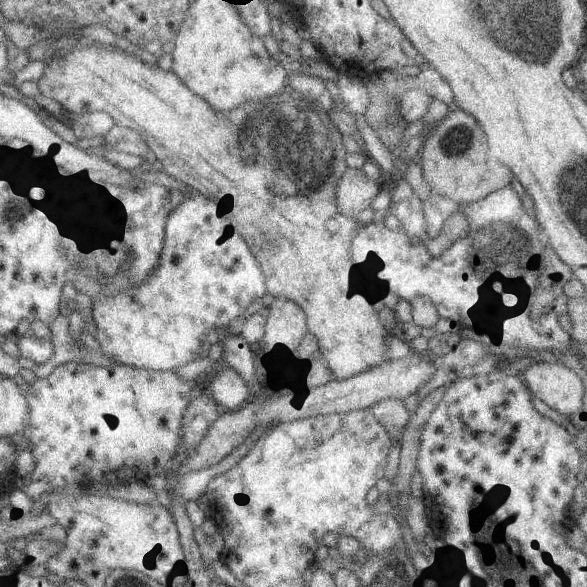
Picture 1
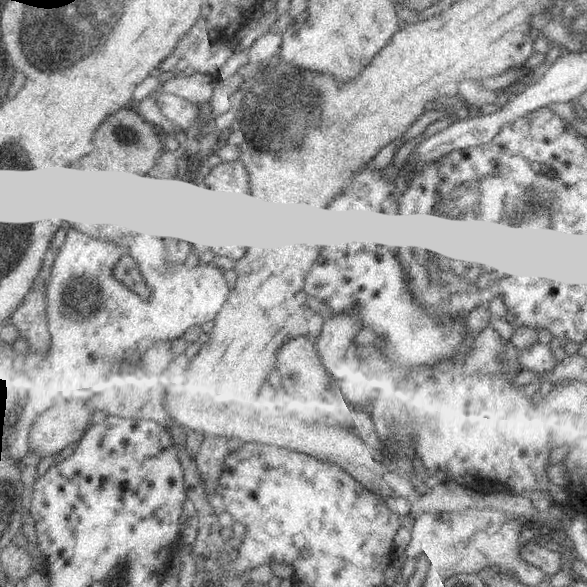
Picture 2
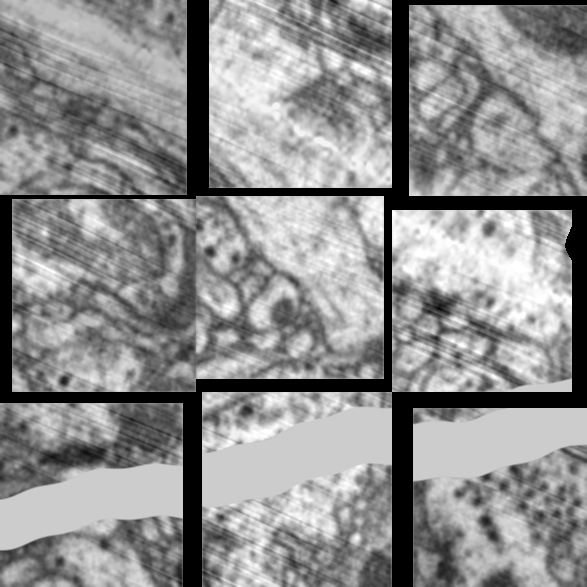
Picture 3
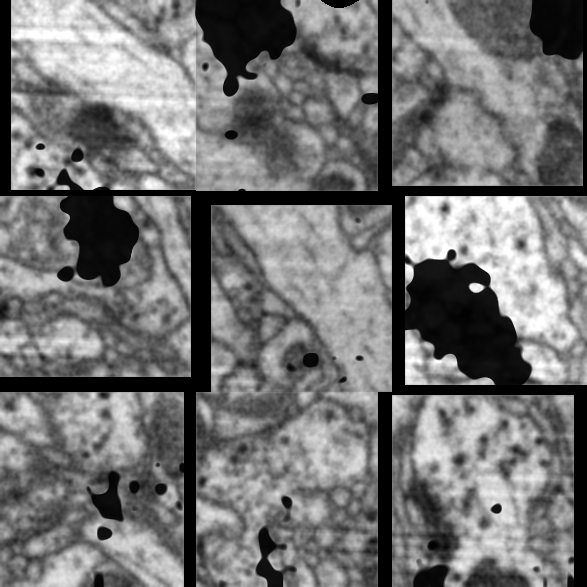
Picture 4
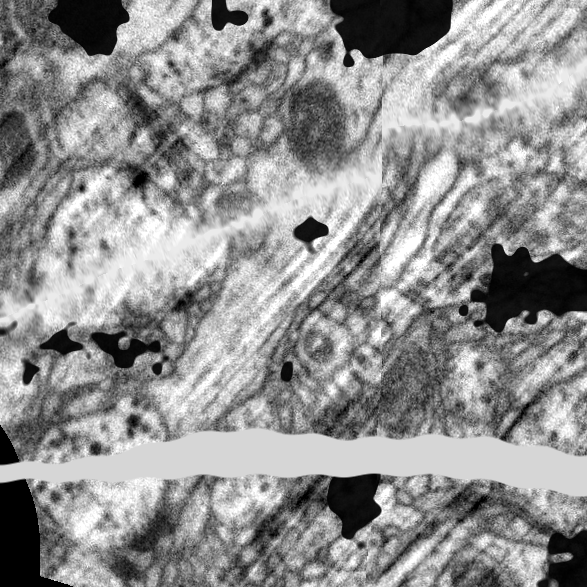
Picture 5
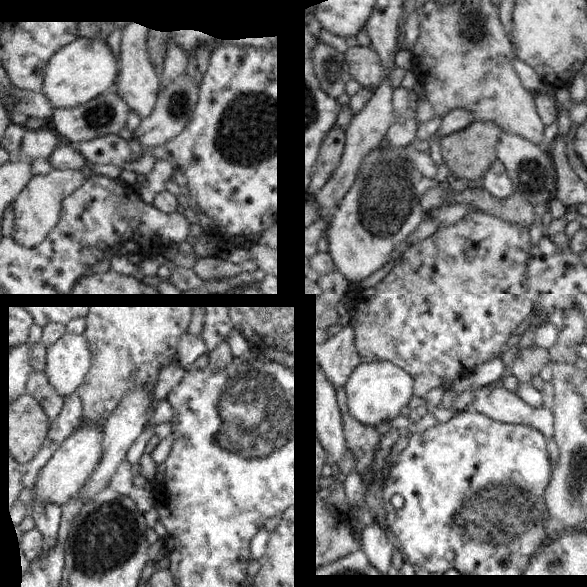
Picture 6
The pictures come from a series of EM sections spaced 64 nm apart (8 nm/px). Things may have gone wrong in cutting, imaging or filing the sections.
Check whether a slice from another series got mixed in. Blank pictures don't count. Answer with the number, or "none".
6

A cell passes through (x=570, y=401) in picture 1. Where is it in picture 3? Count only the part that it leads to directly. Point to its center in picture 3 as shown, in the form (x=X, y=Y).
(x=522, y=361)

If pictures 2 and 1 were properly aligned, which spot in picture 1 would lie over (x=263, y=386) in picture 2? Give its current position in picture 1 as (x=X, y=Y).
(x=319, y=351)

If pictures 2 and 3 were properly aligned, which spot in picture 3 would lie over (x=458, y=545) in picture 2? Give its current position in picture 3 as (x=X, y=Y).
(x=95, y=568)

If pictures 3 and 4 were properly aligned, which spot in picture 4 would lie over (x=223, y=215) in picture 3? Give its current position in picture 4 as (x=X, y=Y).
(x=241, y=254)

